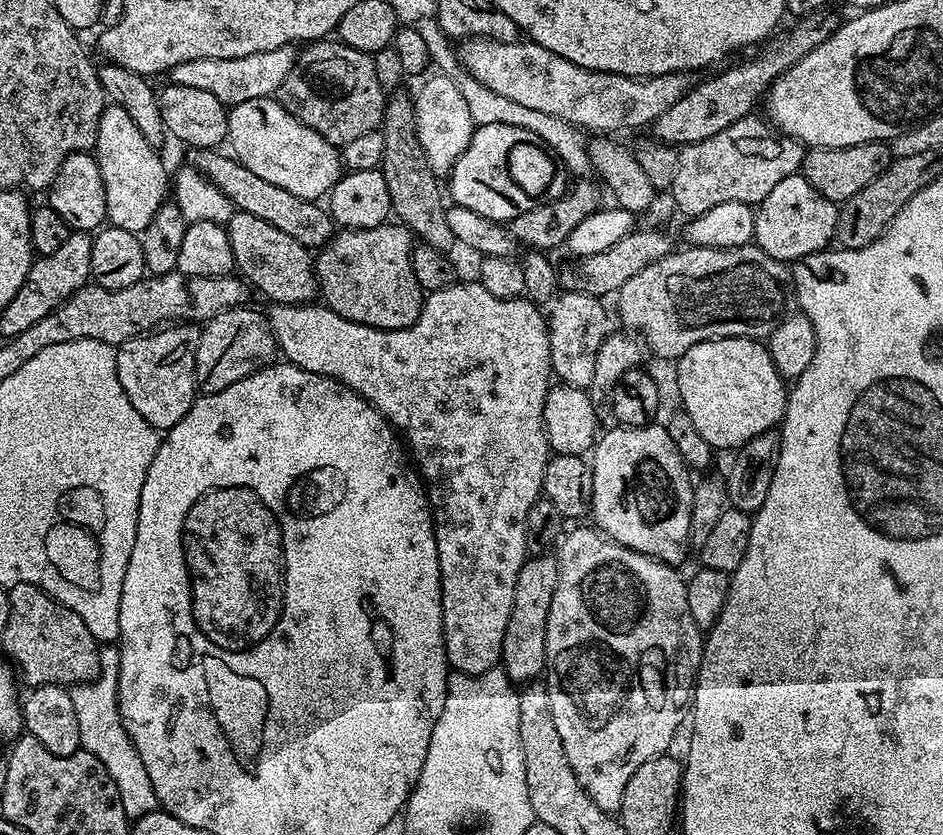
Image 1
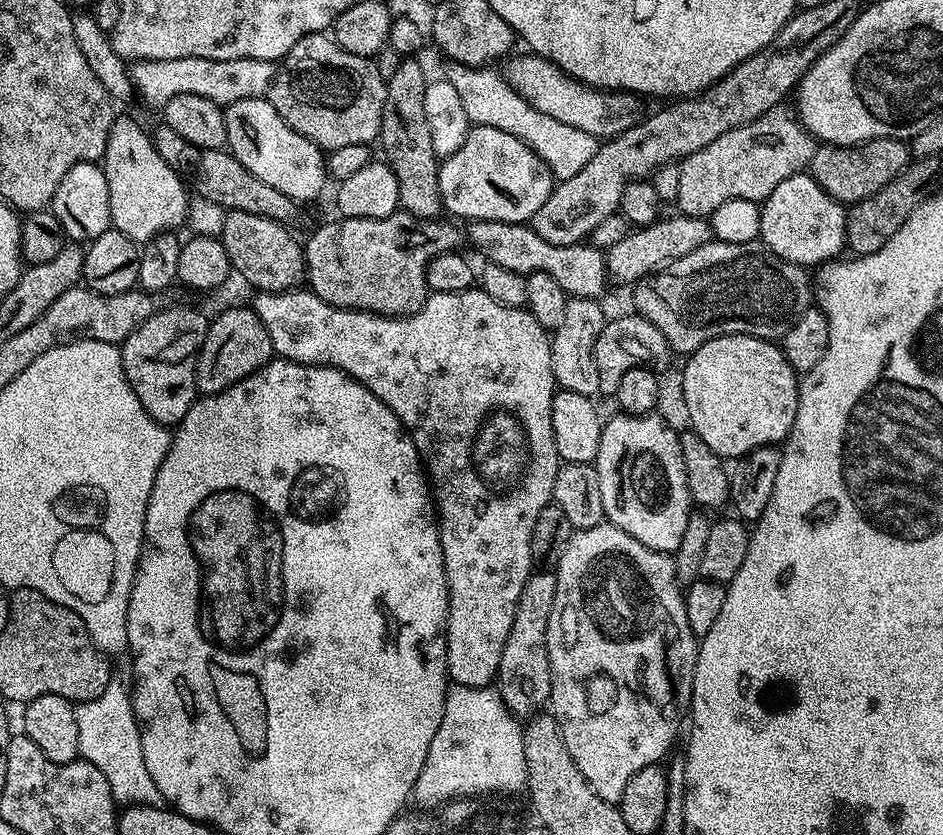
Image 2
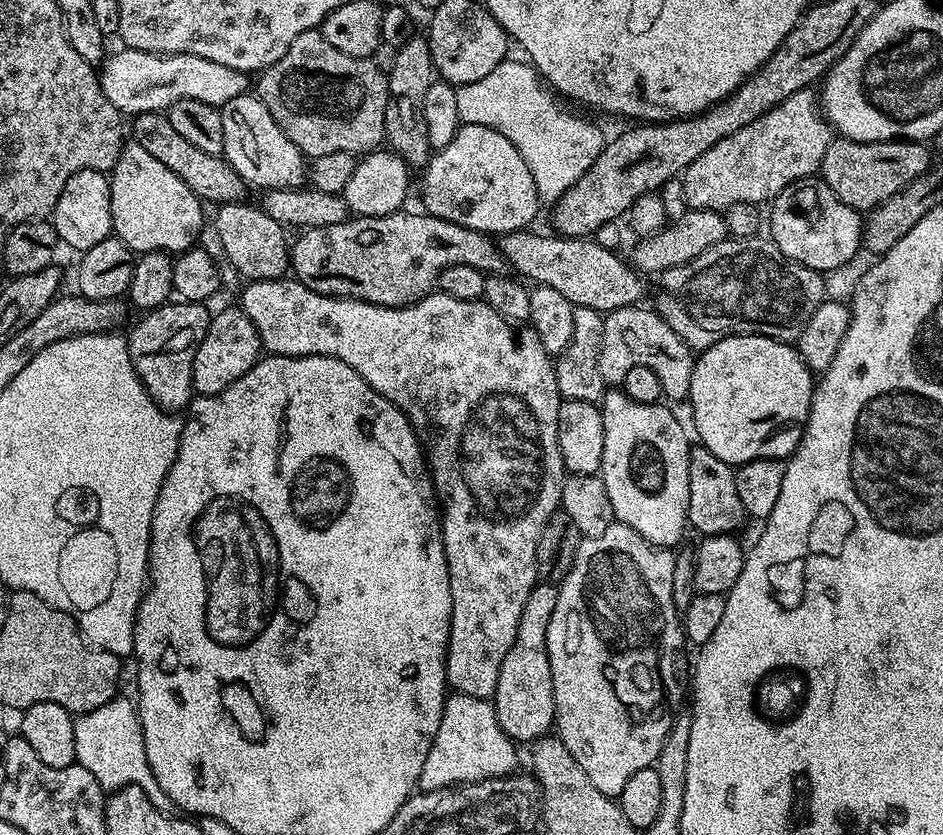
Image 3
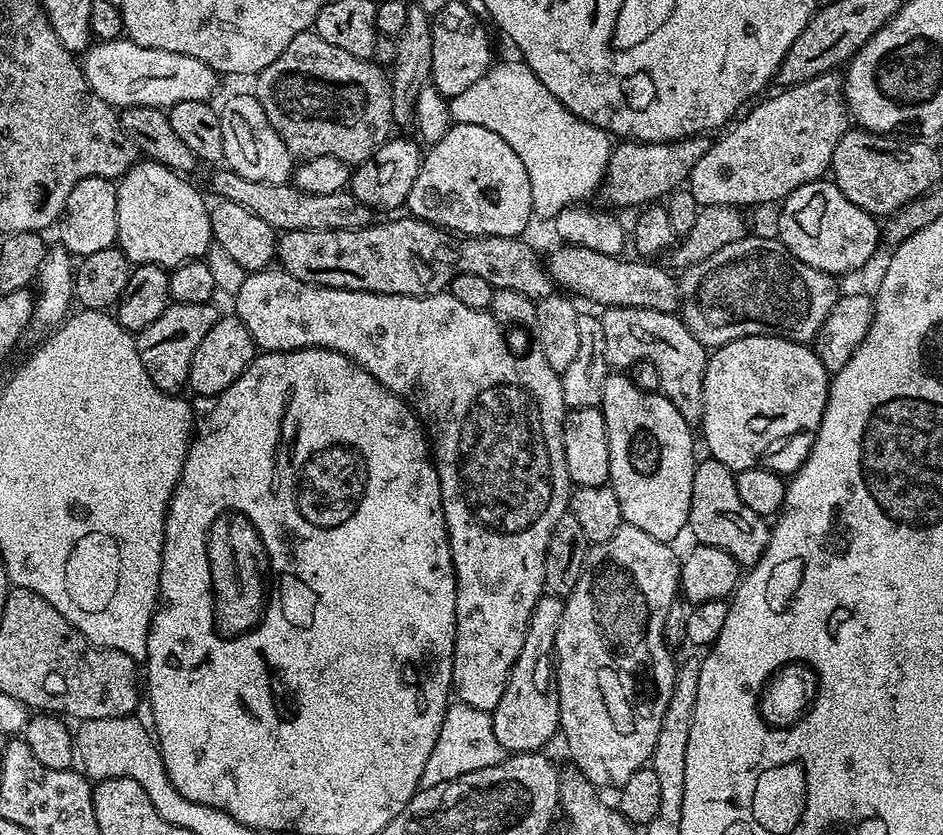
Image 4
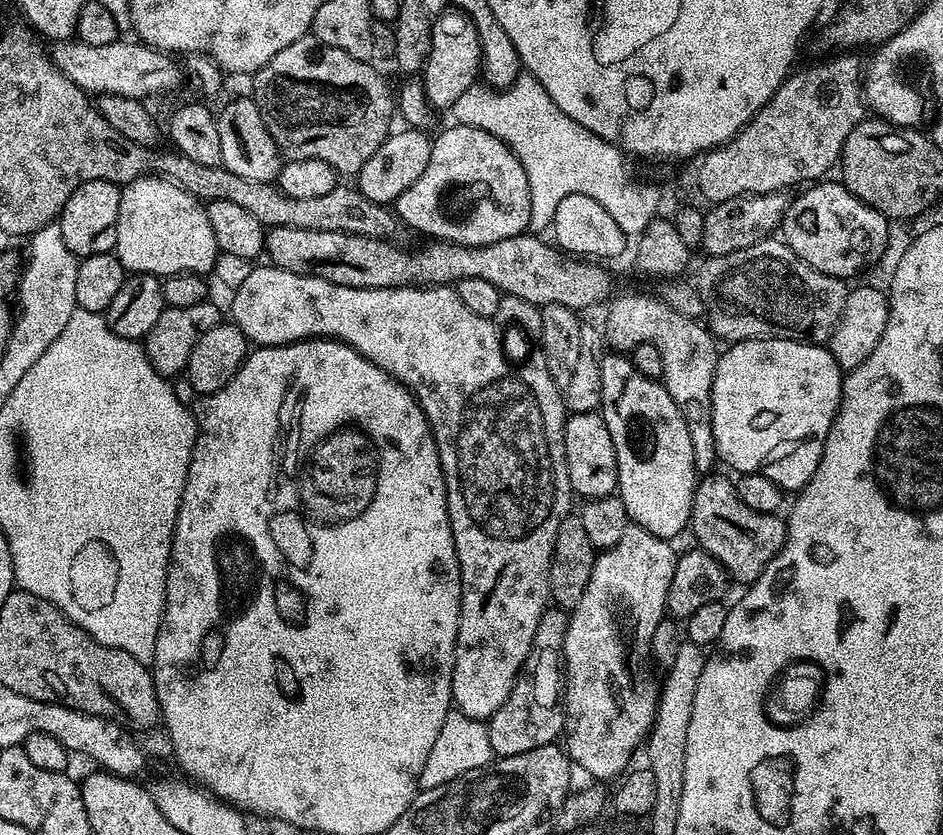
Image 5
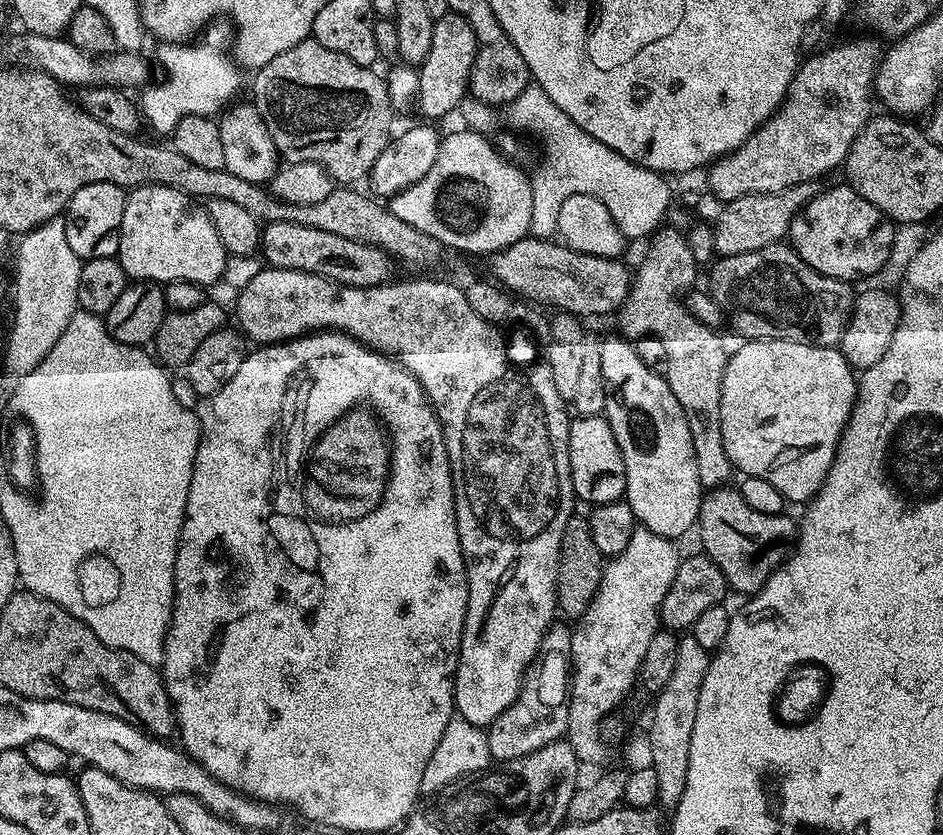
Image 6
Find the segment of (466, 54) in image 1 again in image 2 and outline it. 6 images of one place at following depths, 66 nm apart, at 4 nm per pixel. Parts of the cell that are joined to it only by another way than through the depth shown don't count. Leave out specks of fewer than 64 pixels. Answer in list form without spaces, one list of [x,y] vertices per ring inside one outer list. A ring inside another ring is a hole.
[[[535,54],[523,55],[513,55],[507,61],[509,64],[506,79],[515,92],[522,94],[522,98],[530,102],[530,106],[542,110],[544,114],[550,114],[550,118],[558,118],[558,122],[566,122],[566,126],[575,126],[577,130],[586,130],[586,134],[597,138],[617,136],[630,130],[630,126],[640,123],[641,97],[634,96],[630,92],[592,88],[589,84],[583,84],[581,80],[567,76],[557,64],[546,58]]]

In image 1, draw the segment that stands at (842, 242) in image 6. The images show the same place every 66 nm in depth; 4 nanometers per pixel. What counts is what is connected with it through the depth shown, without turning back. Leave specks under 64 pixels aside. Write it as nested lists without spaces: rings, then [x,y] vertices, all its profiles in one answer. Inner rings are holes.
[[[797,174],[790,178],[782,178],[782,182],[778,182],[778,186],[770,190],[770,194],[766,194],[764,201],[755,209],[756,221],[753,224],[751,221],[750,232],[751,235],[752,232],[756,235],[754,237],[756,247],[770,254],[770,258],[795,262],[801,260],[803,256],[813,256],[816,252],[823,252],[833,243],[836,235],[837,211],[837,205],[833,201],[822,198],[822,194],[818,194],[818,190],[814,190],[814,186],[810,186],[810,182],[806,182],[804,176]]]

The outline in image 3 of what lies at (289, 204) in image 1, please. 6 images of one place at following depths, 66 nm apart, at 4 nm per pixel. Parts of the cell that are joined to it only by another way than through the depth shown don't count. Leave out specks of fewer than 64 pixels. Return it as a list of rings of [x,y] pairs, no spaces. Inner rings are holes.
[[[143,112],[131,117],[130,136],[134,143],[142,146],[142,150],[146,150],[146,154],[158,158],[162,166],[174,170],[174,174],[178,174],[178,178],[182,178],[182,182],[186,182],[186,186],[190,186],[190,190],[195,196],[200,197],[201,201],[219,206],[235,204],[245,199],[245,182],[228,165],[223,155],[206,154],[206,150],[198,150],[198,146],[190,146],[190,142],[186,142],[186,138],[182,138],[182,134],[178,134],[178,130],[170,126],[164,112]]]

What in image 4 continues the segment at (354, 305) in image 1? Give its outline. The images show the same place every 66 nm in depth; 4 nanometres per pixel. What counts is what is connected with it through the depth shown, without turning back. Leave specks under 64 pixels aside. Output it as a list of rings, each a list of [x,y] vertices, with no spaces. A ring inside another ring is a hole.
[[[388,218],[385,224],[379,224],[379,222],[373,222],[368,224],[365,228],[359,228],[358,230],[290,230],[289,232],[283,233],[276,241],[276,260],[278,261],[279,267],[283,268],[284,271],[289,272],[291,276],[294,278],[298,278],[302,282],[306,282],[307,284],[317,284],[319,288],[341,288],[342,290],[354,290],[355,292],[373,292],[374,294],[388,294],[394,296],[433,296],[434,294],[438,294],[439,292],[445,291],[451,285],[452,279],[455,278],[458,274],[478,274],[478,278],[482,278],[485,282],[490,282],[490,286],[495,290],[498,288],[505,288],[506,290],[518,290],[518,294],[526,294],[529,298],[534,301],[538,301],[543,296],[553,295],[554,285],[552,283],[552,277],[549,276],[548,270],[543,259],[539,260],[536,257],[536,252],[531,248],[530,245],[524,241],[524,238],[517,238],[515,236],[462,236],[454,232],[449,232],[447,228],[439,228],[438,226],[434,226],[430,222],[426,222],[425,220],[418,220],[415,218],[407,218],[408,220],[392,220],[396,218]]]

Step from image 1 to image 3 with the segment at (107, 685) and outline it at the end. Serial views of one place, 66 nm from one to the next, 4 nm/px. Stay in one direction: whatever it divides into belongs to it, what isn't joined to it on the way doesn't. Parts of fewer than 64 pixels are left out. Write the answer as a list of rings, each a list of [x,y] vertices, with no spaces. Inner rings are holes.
[[[117,695],[115,700],[106,702],[106,706],[98,706],[98,710],[81,712],[75,717],[74,726],[74,754],[76,763],[80,764],[106,790],[124,788],[127,784],[138,786],[146,798],[158,810],[166,813],[173,811],[172,800],[158,786],[158,778],[154,778],[154,770],[150,770],[150,762],[146,756],[146,742],[140,725],[140,714],[135,703],[132,704],[124,697]]]

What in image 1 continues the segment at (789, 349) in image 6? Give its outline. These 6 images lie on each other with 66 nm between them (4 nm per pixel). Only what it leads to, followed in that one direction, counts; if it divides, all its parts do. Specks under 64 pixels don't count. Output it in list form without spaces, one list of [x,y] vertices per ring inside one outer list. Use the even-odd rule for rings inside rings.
[[[735,336],[698,342],[675,361],[674,368],[682,411],[713,450],[741,448],[750,438],[773,431],[784,419],[789,389],[759,339]]]

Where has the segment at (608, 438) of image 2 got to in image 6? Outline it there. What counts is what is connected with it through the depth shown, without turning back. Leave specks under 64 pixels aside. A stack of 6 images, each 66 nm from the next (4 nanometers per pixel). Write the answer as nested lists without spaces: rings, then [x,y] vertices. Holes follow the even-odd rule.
[[[616,336],[599,341],[602,378],[606,386],[606,402],[602,415],[608,421],[610,430],[614,430],[614,438],[622,450],[626,466],[624,495],[628,505],[634,510],[637,521],[643,527],[654,530],[654,534],[662,534],[666,539],[675,541],[686,530],[693,528],[700,519],[702,489],[698,478],[698,462],[694,462],[694,442],[690,434],[690,422],[678,398],[674,398],[674,390],[670,390],[667,379],[657,369],[646,366],[646,362],[638,358],[635,347],[627,339]]]

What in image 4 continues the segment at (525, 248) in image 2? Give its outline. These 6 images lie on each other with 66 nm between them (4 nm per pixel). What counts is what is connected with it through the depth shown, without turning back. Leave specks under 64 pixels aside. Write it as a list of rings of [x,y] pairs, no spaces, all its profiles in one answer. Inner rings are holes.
[[[565,243],[564,248],[556,248],[552,252],[552,257],[547,257],[546,267],[552,283],[557,289],[579,298],[581,301],[593,300],[599,306],[611,306],[614,308],[645,308],[651,312],[671,312],[679,313],[682,308],[682,288],[671,271],[667,267],[659,268],[656,262],[645,262],[640,258],[624,260],[623,255],[611,256],[602,254],[593,248],[583,248],[577,244]]]

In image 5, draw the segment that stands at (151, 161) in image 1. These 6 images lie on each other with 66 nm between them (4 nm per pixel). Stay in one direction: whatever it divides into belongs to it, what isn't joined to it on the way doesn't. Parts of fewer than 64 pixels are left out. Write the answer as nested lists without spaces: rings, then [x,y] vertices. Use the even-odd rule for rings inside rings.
[[[139,176],[123,185],[114,231],[114,251],[128,274],[161,278],[179,272],[208,274],[216,264],[218,249],[214,230],[210,230],[207,207],[160,176]]]

